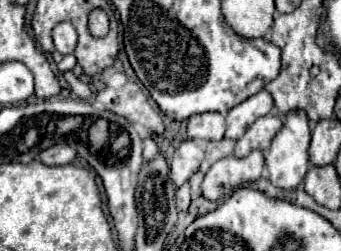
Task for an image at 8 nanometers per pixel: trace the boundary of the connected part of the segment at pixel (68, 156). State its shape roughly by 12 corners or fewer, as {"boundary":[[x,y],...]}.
{"boundary":[[64,143],[38,155],[50,167],[68,165],[76,151]]}

